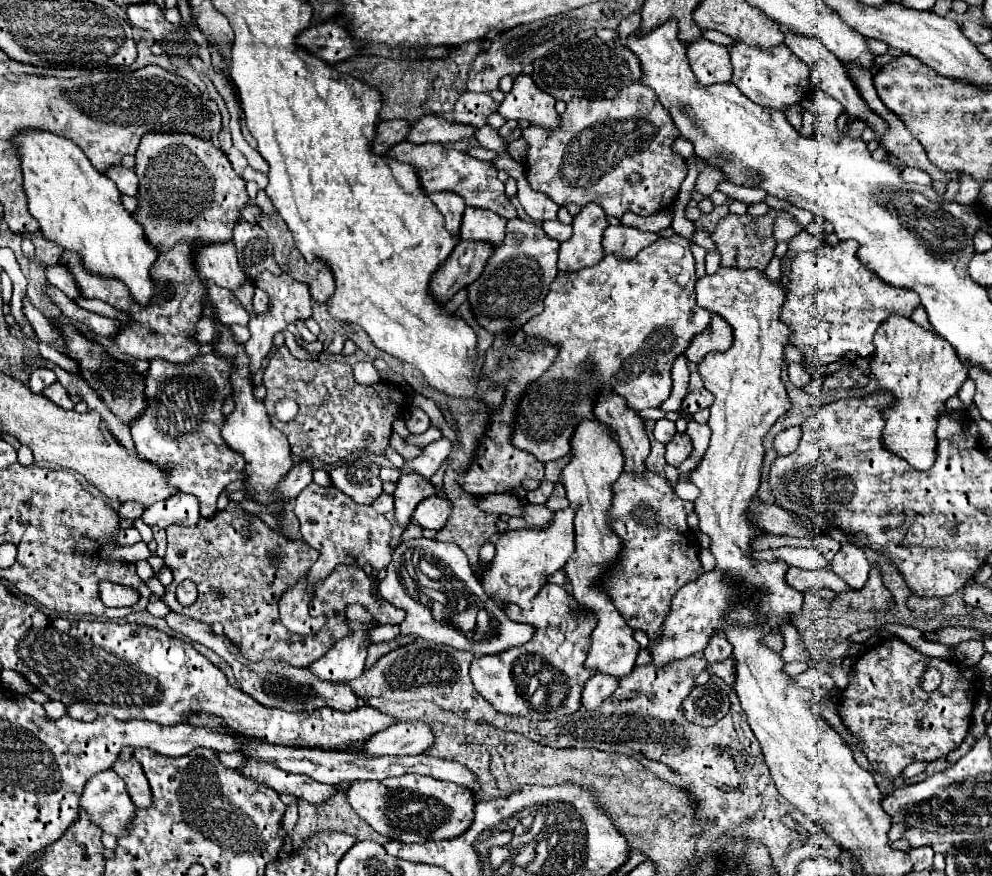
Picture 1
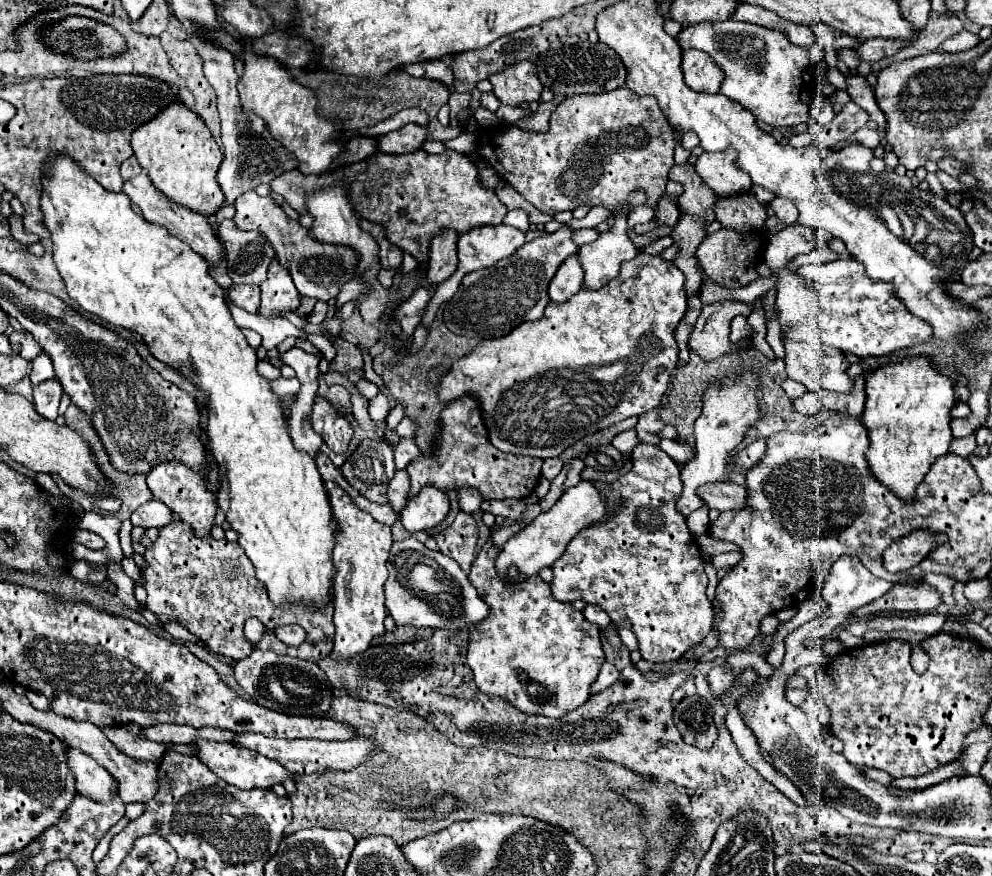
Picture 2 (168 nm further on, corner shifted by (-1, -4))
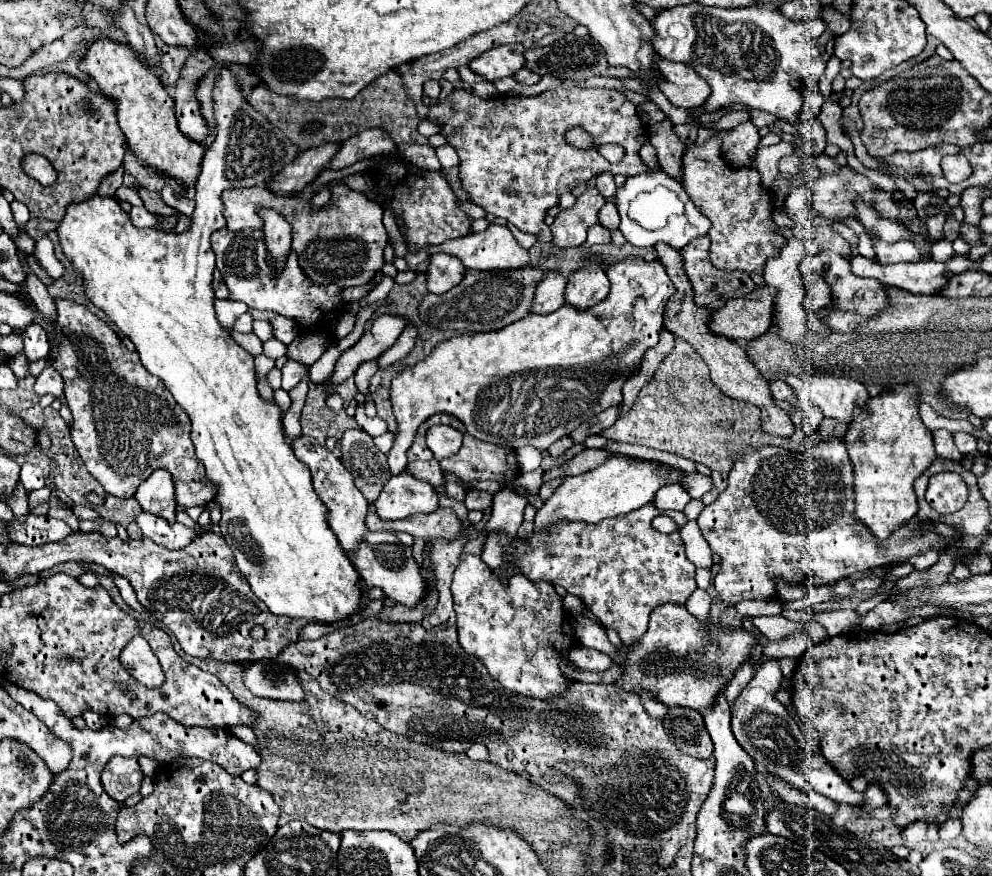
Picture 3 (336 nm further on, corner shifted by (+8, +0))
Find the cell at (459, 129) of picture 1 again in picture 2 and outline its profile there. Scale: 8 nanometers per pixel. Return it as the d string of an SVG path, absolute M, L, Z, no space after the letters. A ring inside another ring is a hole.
M409 123L397 131L391 131L387 135L377 137L377 151L389 153L389 155L401 155L401 153L411 153L419 149L425 143L427 129L415 123Z

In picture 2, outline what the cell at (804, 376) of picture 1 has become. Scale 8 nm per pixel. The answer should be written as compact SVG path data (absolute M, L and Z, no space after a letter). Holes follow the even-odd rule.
M785 379L783 381L783 389L785 389L785 393L787 393L787 397L793 401L793 399L797 399L797 397L801 397L807 389L801 385L801 383L797 383L797 381L793 381L793 379Z

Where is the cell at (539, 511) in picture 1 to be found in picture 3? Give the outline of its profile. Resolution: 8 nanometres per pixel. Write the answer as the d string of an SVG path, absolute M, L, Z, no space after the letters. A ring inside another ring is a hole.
M468 491L466 493L466 499L464 499L464 505L472 511L472 509L480 509L480 511L486 511L492 507L492 501L494 501L494 493L488 493L488 491Z

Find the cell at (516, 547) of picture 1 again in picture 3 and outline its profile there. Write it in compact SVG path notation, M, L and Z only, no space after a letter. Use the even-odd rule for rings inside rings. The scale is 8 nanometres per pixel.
M608 459L602 467L592 469L584 475L576 477L566 477L562 485L554 491L554 495L544 501L544 505L536 511L534 517L534 531L542 533L544 529L552 527L554 523L562 521L584 521L584 523L600 523L602 519L616 517L616 515L626 515L648 501L654 499L656 491L666 485L666 483L676 483L680 479L680 473L672 473L668 479L662 479L654 473L652 463L628 463L624 459Z

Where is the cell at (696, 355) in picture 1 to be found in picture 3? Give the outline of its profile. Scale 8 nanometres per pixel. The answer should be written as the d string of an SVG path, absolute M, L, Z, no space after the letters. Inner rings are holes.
M758 287L748 297L730 299L718 311L712 311L710 331L736 343L752 341L772 327L772 287Z

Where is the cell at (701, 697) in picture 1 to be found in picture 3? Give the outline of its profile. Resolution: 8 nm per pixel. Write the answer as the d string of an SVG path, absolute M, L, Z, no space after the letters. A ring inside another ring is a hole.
M670 707L662 721L670 741L682 753L688 753L698 759L712 757L712 739L698 711L690 711L686 707Z

